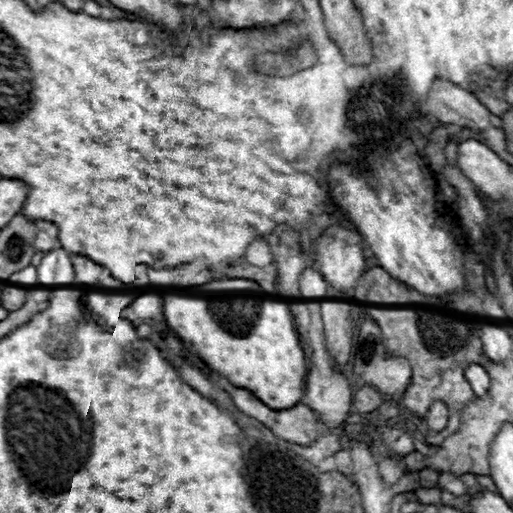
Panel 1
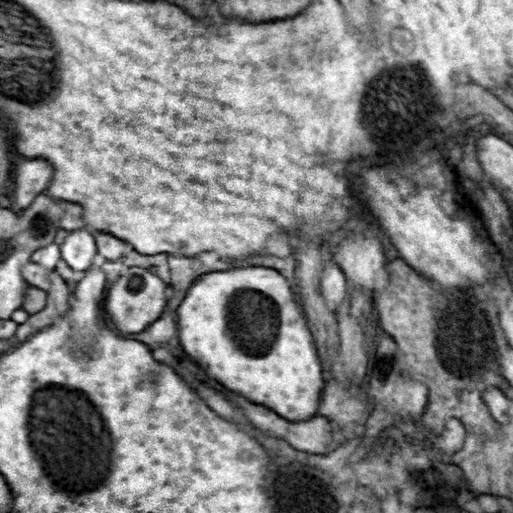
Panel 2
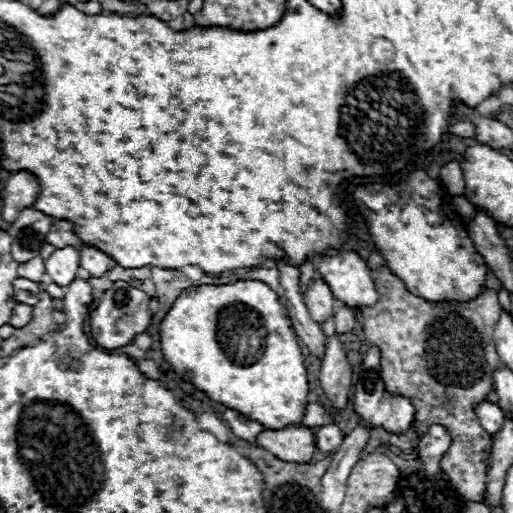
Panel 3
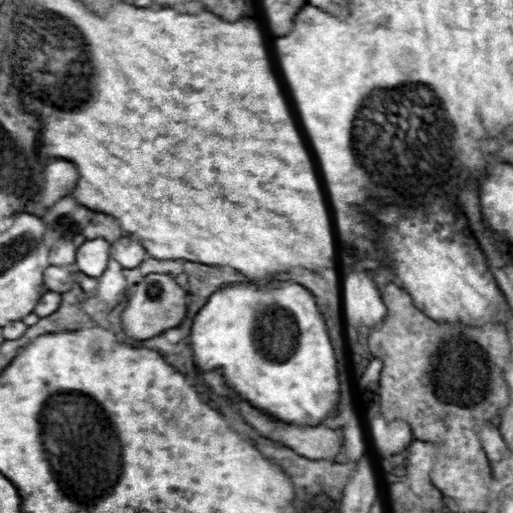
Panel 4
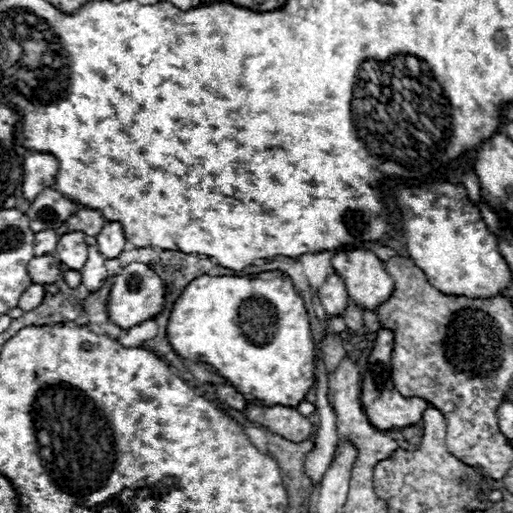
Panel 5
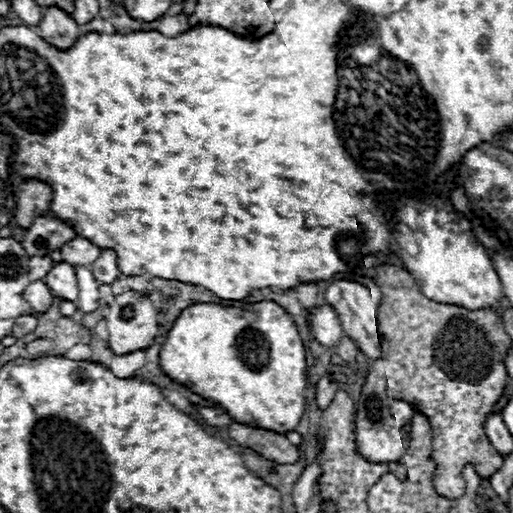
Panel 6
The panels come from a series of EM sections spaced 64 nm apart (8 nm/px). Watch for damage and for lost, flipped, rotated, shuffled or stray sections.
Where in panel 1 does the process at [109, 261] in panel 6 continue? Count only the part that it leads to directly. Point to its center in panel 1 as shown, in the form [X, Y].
[87, 271]

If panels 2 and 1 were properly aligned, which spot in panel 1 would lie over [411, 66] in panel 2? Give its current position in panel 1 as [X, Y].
[393, 72]

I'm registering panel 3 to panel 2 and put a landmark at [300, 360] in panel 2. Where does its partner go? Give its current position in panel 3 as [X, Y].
[286, 371]

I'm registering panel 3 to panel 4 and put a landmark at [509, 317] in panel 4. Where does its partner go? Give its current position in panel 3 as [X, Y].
[501, 298]

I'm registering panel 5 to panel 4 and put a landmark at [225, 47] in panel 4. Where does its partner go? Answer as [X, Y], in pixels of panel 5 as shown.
[186, 36]

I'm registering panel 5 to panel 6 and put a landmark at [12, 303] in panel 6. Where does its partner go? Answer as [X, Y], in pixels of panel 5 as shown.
[19, 274]

